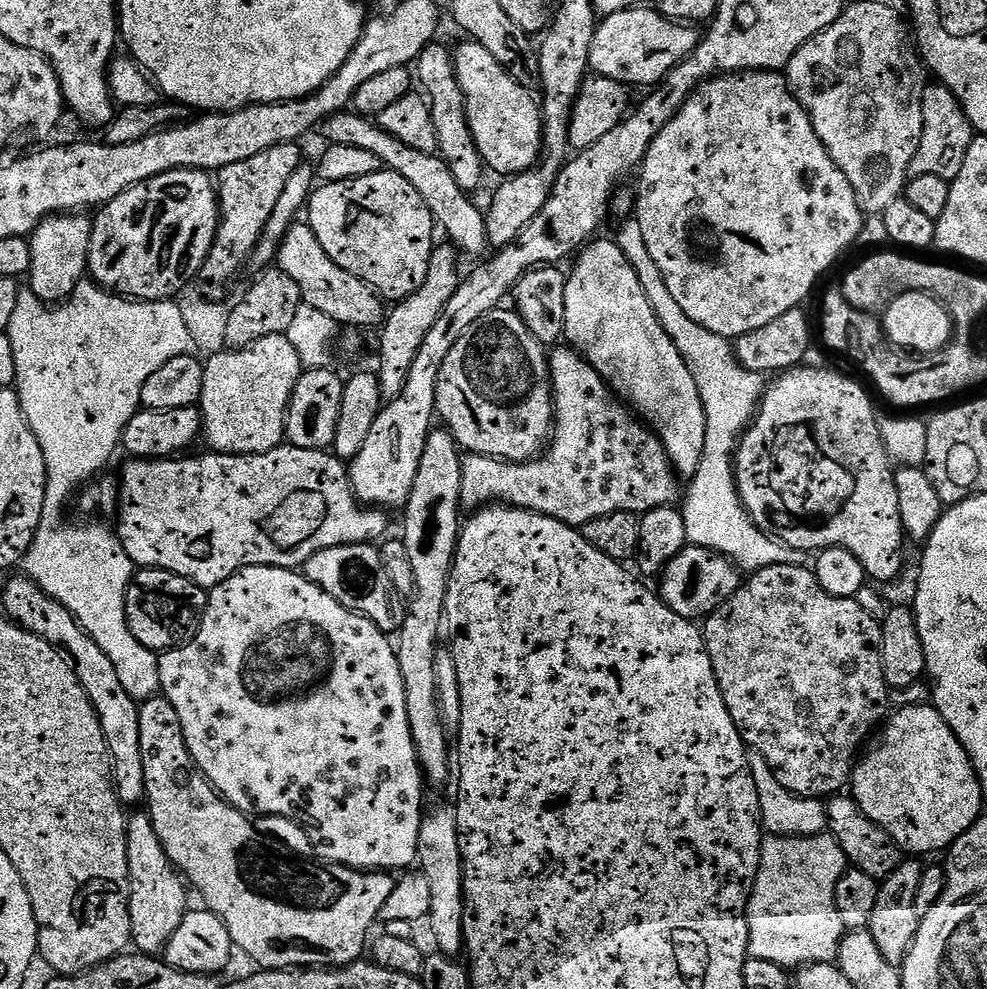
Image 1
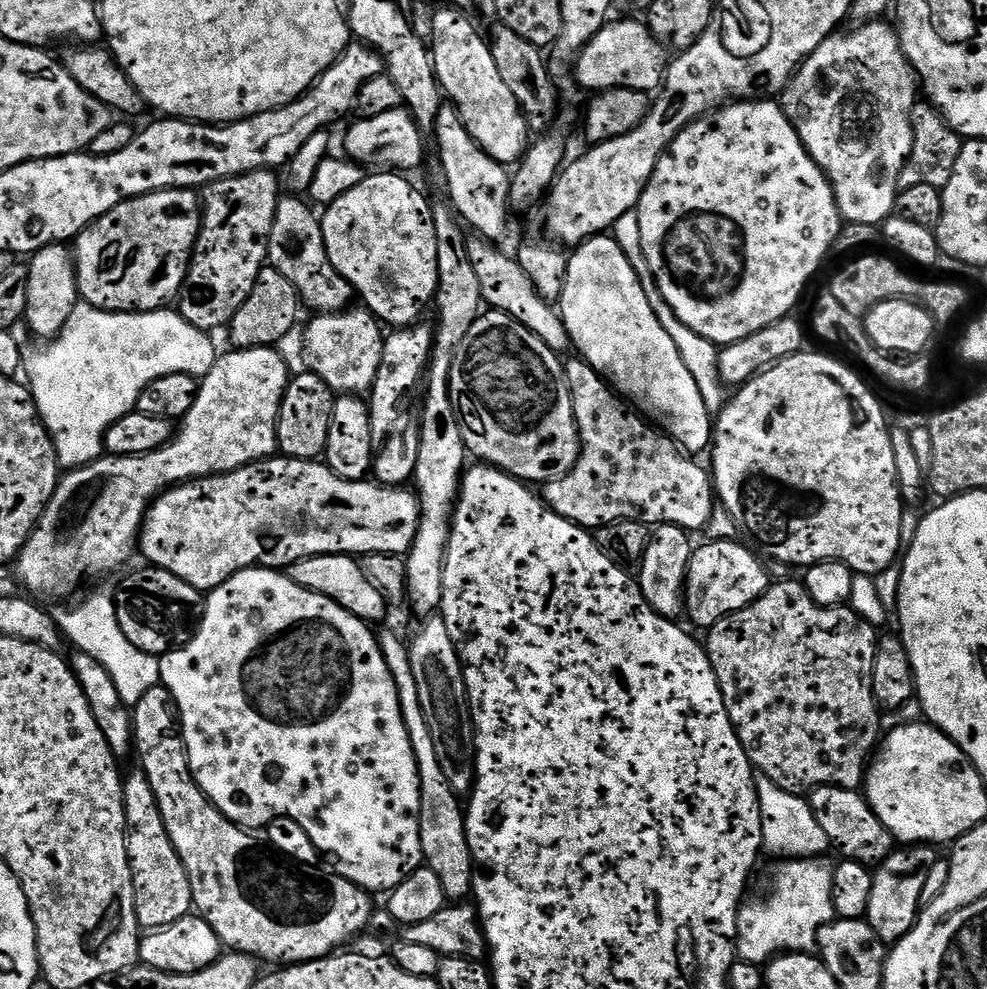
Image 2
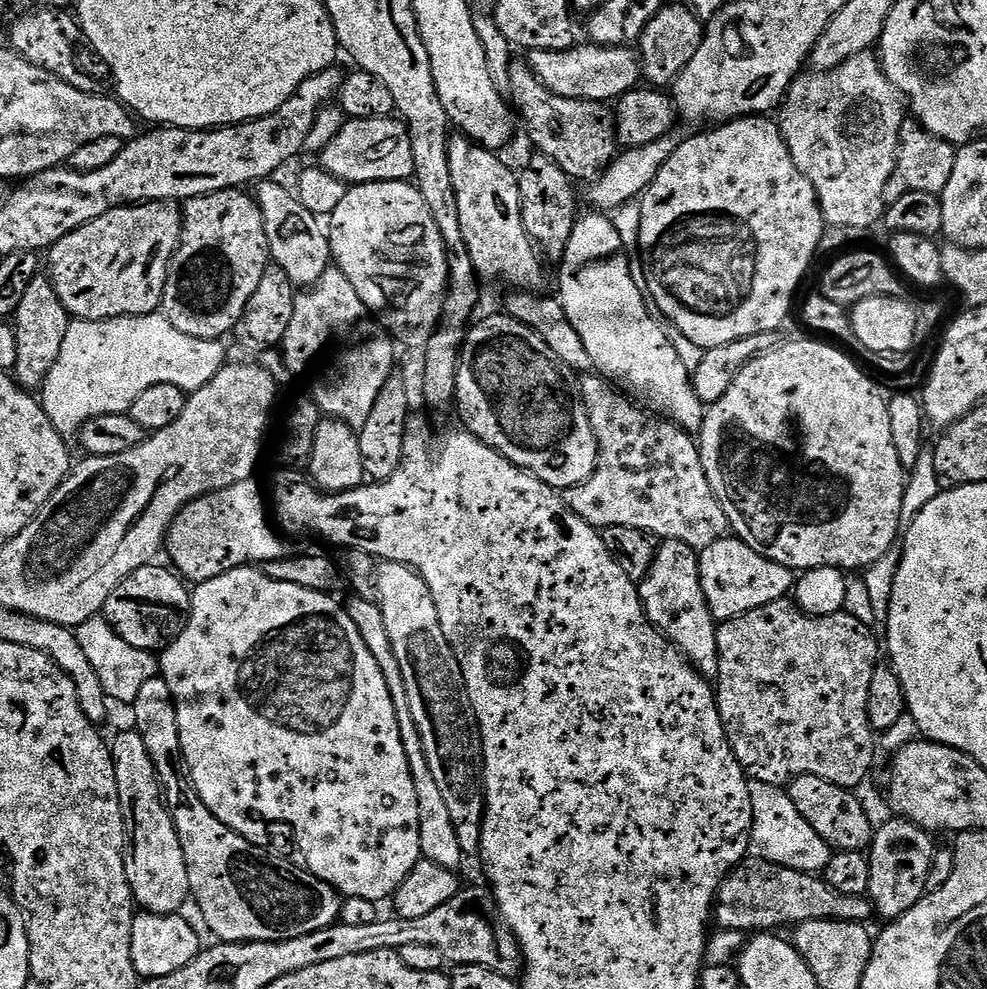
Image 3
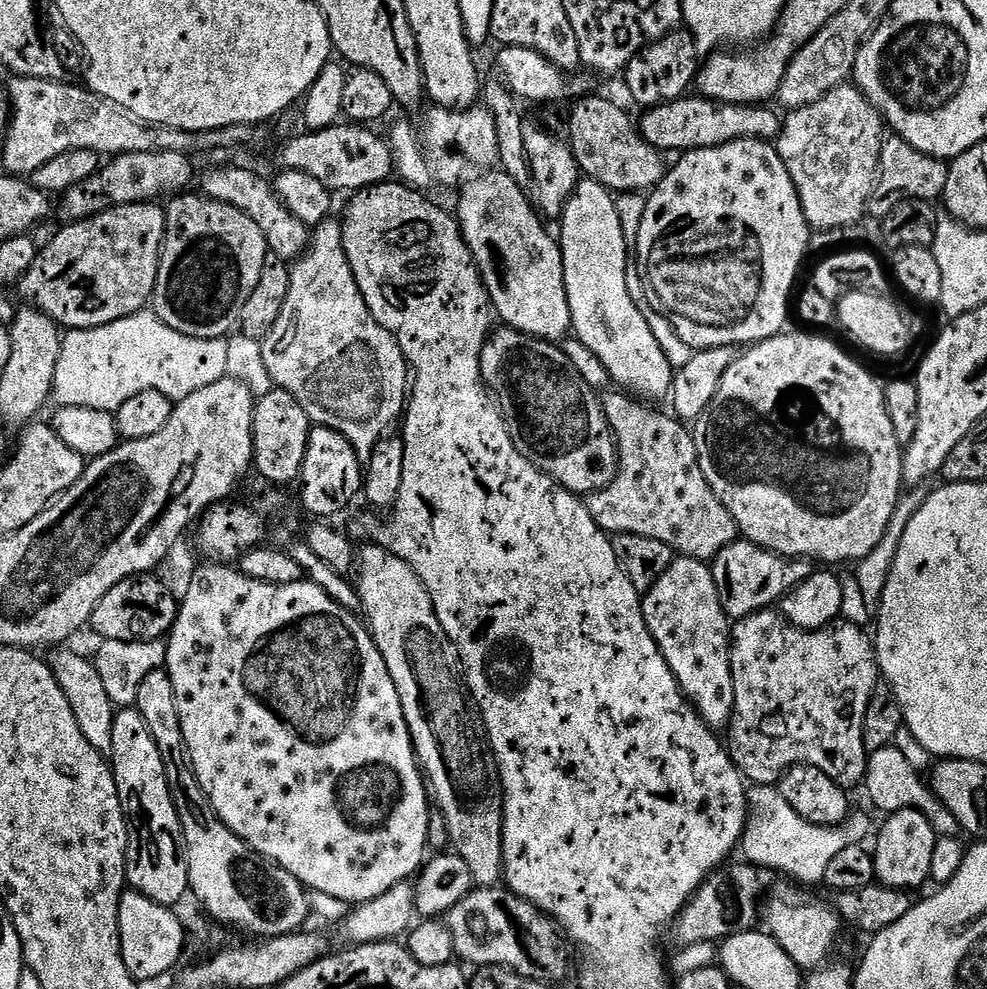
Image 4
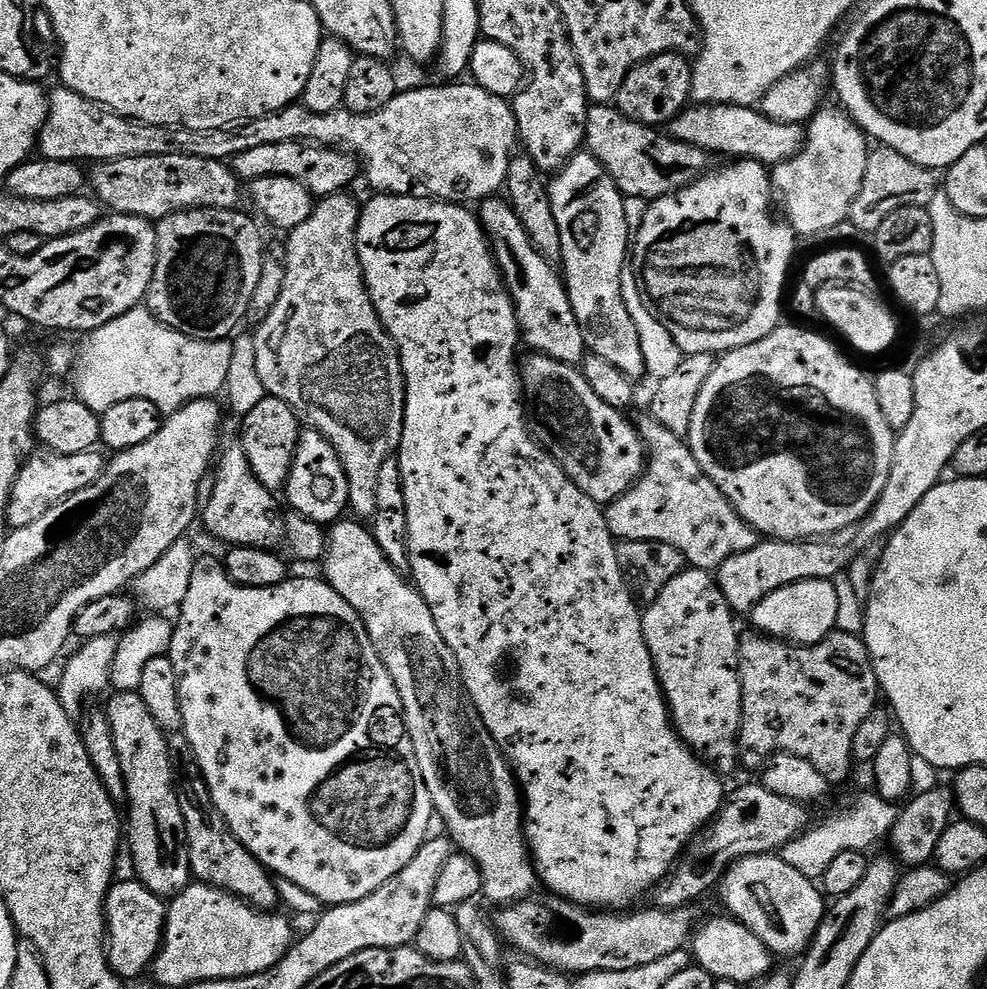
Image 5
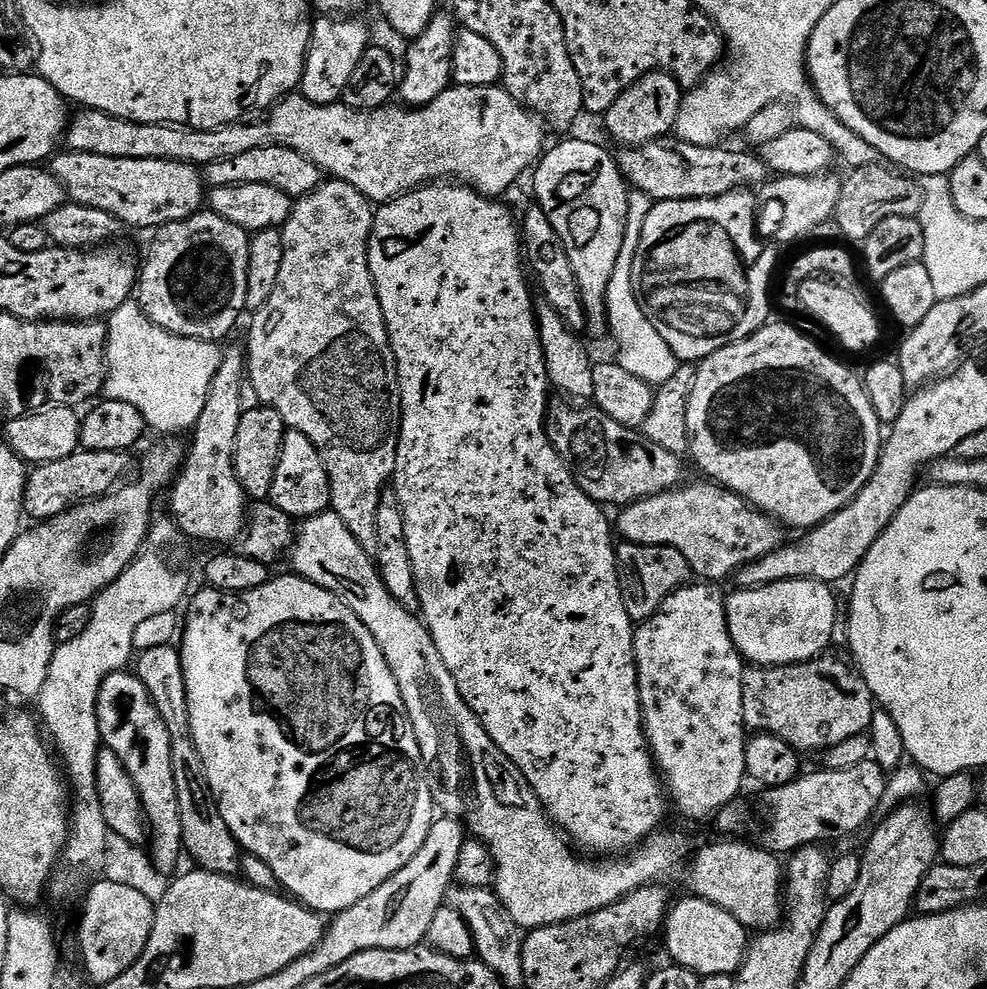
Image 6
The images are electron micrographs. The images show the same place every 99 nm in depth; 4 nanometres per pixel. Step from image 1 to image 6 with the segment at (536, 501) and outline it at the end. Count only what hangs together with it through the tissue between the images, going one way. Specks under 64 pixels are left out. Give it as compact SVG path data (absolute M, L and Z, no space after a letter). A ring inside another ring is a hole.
M715 482L704 484L685 483L678 488L671 488L657 496L639 500L633 504L621 507L620 521L615 521L614 528L621 541L642 546L670 546L681 552L686 562L690 562L693 573L704 582L721 582L727 578L735 577L741 568L758 558L766 558L782 543L781 525L767 516L764 512L752 507L747 500L738 494L729 492L727 488L720 487Z

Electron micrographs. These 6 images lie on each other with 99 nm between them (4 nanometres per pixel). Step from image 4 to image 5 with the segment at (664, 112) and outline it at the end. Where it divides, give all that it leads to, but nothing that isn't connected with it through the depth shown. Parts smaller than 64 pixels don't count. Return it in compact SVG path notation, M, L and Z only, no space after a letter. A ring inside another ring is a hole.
M696 104L689 106L672 121L670 135L690 146L698 146L709 154L721 152L724 158L757 160L765 166L775 166L794 158L804 148L806 128L802 124L774 122L755 107L733 104Z

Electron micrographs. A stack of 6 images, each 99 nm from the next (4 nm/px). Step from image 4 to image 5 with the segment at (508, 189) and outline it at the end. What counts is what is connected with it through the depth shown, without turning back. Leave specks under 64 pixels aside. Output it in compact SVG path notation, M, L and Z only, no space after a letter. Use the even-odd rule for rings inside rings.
M489 198L478 204L478 219L484 227L488 244L492 247L492 257L512 296L512 305L516 311L516 320L520 324L520 338L525 345L529 344L532 352L554 358L558 362L583 365L586 355L584 335L574 318L570 306L568 290L564 287L564 278L554 269L553 261L542 258L526 234L526 226L518 218L511 204L504 198Z

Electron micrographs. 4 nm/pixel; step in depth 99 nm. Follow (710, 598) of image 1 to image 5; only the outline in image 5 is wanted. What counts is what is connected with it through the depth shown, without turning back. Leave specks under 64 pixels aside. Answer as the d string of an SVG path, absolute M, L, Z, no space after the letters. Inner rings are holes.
M771 538L761 539L760 543L754 546L754 550L746 550L742 554L734 554L734 558L726 558L726 562L722 562L722 566L715 573L716 583L719 584L722 594L726 598L726 602L732 607L733 613L744 614L751 613L754 606L758 606L758 602L762 602L762 598L766 598L766 594L774 594L774 590L782 590L782 586L790 586L794 582L802 582L803 580L830 580L833 581L835 576L847 572L851 566L854 557L854 549L848 544L832 544L836 542L801 542L798 540L774 540Z

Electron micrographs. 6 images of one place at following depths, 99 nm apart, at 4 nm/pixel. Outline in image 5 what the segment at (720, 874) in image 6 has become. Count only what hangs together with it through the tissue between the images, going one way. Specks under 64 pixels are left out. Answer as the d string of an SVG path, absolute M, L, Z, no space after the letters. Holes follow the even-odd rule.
M341 518L331 525L328 532L328 551L322 561L323 579L332 587L350 607L360 615L361 622L374 642L374 650L388 668L390 678L402 698L404 721L410 738L414 742L414 754L430 790L432 806L437 817L444 819L447 835L453 845L463 855L468 856L478 866L482 874L483 899L493 900L496 906L511 906L517 900L531 897L538 888L538 877L528 850L528 841L524 835L525 803L522 788L518 783L508 757L501 752L494 738L486 730L478 710L472 705L472 699L464 689L460 677L460 667L446 646L446 638L438 634L434 614L415 586L406 579L405 573L394 570L378 550L378 542L371 531L364 528L359 519ZM780 854L742 858L724 875L724 879L718 885L719 892L725 906L728 907L727 915L740 924L746 925L764 943L768 951L777 957L803 957L804 953L812 947L816 932L826 915L826 897L818 887L817 881L802 874L794 866L790 866L790 863L784 861Z

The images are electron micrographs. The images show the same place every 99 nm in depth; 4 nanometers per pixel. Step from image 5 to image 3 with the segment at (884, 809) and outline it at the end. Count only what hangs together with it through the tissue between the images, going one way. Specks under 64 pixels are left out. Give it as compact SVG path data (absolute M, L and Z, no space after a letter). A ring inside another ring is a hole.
M751 781L750 790L752 832L749 840L749 855L753 859L774 862L788 869L802 870L813 874L823 871L829 864L832 850L818 838L802 814L798 813L787 791L768 783Z

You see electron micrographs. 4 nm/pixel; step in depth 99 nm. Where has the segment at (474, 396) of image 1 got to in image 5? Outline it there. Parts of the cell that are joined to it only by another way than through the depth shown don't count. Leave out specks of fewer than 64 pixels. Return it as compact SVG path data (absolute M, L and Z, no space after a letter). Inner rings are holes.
M532 352L518 364L525 397L536 403L540 424L533 423L533 438L564 468L595 504L607 506L617 500L644 472L646 449L635 423L614 406L606 406L586 382L575 364L558 362L540 352Z

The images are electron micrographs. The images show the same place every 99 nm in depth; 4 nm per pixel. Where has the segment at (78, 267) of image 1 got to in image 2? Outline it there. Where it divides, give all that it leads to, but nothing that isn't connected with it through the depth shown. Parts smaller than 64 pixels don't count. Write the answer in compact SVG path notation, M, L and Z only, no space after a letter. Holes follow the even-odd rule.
M57 242L31 253L27 265L28 301L24 320L34 335L41 336L41 341L47 342L59 336L78 303L74 252L71 247Z

